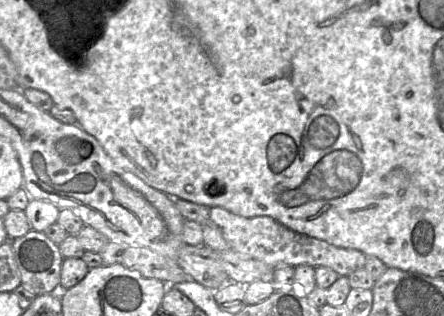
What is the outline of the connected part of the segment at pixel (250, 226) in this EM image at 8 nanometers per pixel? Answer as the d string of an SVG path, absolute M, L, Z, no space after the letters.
M213 207L209 209L209 220L220 229L228 244L228 249L261 261L273 269L278 266L295 268L301 265L313 268L327 267L339 276L346 277L350 273L364 268L366 262L366 256L359 250L335 247L322 240L296 233L270 217L247 218L220 207Z

